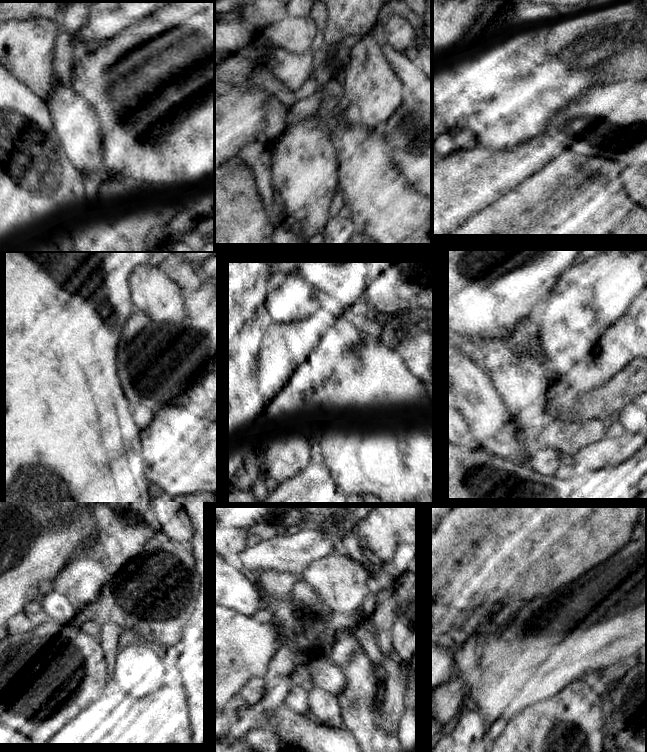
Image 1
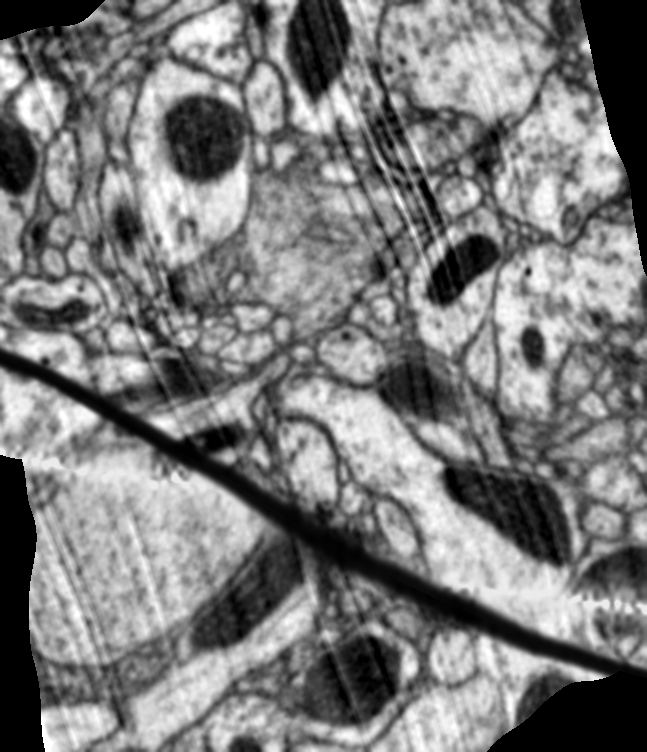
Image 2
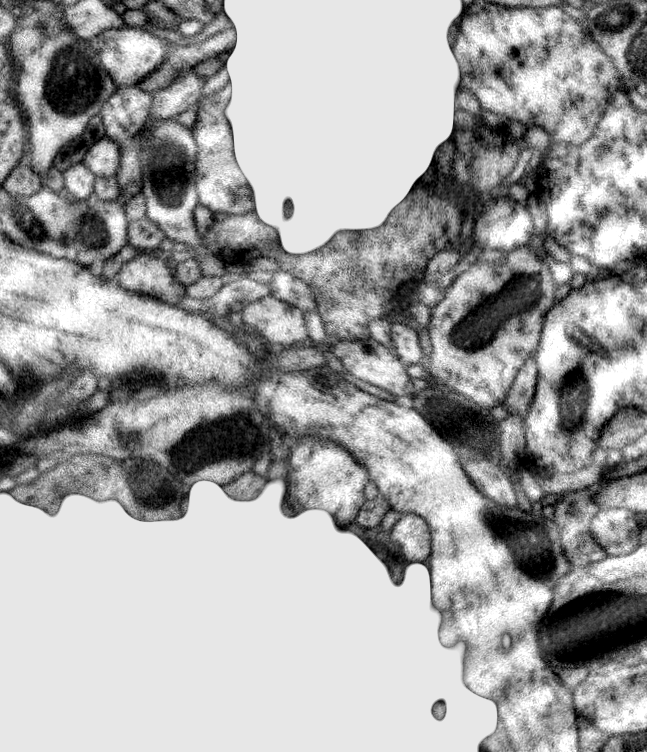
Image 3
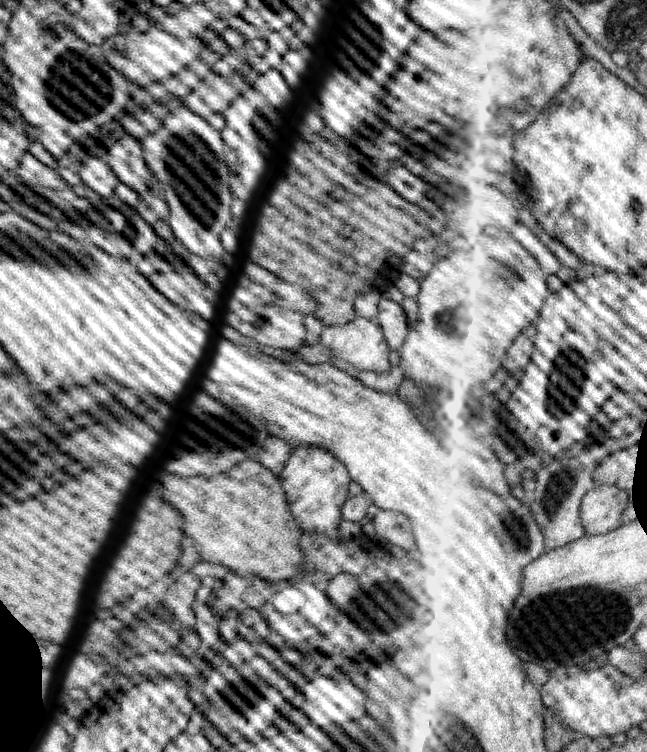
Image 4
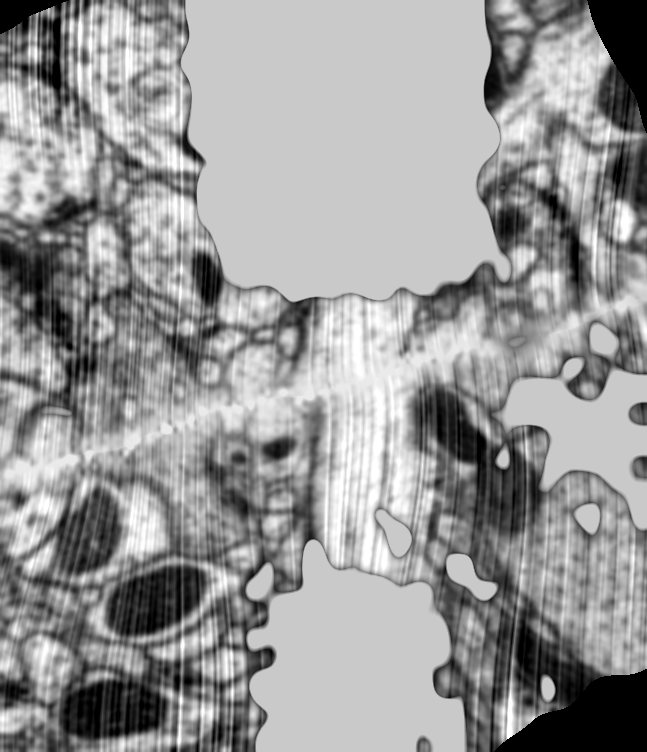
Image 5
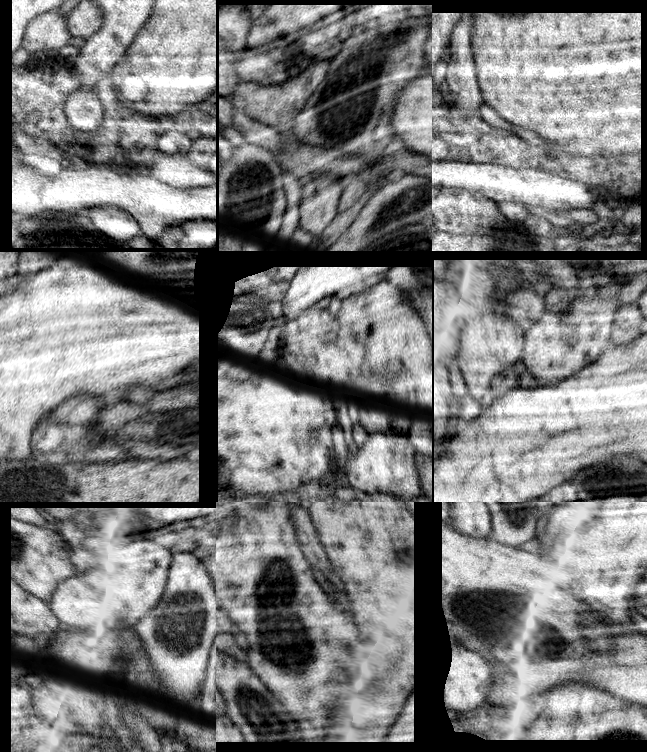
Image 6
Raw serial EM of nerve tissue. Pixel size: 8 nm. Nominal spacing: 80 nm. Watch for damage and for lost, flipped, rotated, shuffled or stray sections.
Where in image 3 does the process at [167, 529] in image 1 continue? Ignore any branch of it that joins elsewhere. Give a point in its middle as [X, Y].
[410, 532]

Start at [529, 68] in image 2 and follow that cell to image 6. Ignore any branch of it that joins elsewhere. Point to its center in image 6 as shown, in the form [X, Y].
[378, 340]

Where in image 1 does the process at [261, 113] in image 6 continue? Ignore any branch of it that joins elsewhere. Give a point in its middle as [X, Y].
[339, 580]

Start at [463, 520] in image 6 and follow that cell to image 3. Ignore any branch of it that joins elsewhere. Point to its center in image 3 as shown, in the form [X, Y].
[616, 529]

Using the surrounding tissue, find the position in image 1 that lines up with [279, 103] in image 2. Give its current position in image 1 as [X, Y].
[104, 135]

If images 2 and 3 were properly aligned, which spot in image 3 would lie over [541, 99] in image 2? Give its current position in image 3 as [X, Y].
[603, 130]

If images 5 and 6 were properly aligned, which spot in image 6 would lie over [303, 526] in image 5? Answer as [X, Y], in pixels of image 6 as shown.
[18, 272]

